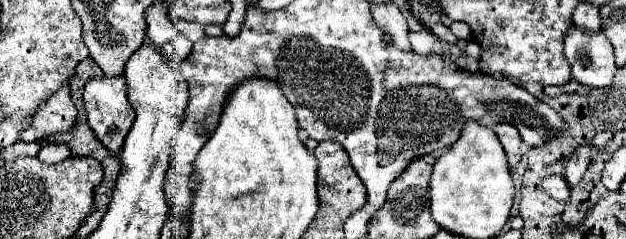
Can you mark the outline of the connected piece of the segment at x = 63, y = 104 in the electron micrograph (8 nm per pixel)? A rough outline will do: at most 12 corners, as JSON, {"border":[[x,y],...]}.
{"border":[[69,85],[39,105],[19,141],[69,131],[73,111]]}

